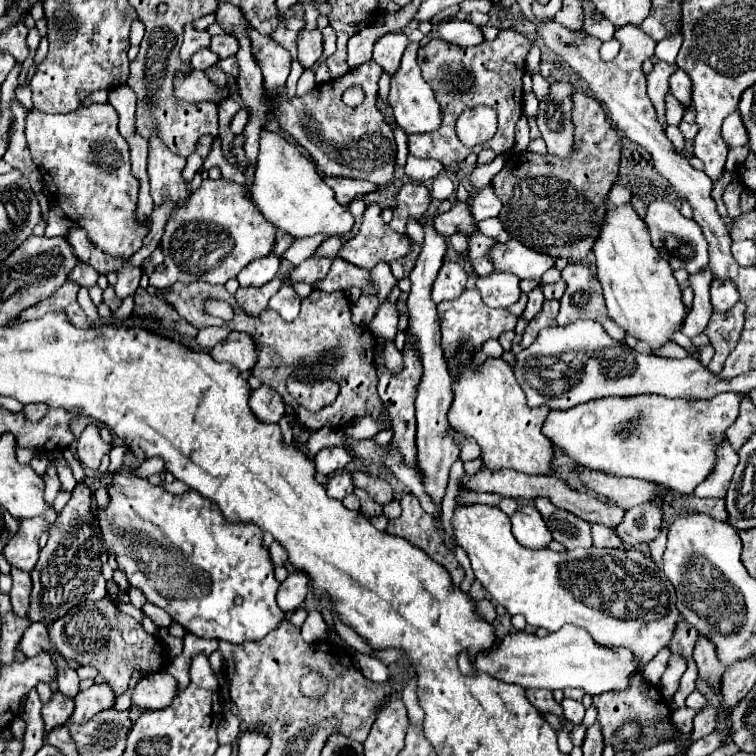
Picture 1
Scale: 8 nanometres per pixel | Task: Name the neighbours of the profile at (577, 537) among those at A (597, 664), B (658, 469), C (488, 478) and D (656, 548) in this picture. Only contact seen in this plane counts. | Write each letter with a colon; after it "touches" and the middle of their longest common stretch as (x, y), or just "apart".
A: apart
B: apart
C: touches (562, 509)
D: apart

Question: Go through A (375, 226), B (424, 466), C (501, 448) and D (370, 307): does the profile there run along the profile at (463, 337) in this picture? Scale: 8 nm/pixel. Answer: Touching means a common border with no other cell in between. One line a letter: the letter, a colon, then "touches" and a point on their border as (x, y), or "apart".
A: apart
B: touches (440, 333)
C: touches (460, 358)
D: apart

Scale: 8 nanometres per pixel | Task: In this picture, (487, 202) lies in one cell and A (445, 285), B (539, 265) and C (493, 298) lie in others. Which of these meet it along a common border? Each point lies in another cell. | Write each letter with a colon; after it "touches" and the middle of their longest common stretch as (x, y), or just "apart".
A: apart
B: apart
C: apart

